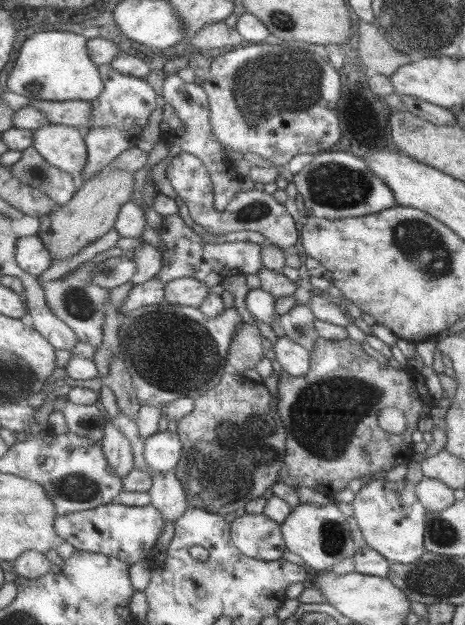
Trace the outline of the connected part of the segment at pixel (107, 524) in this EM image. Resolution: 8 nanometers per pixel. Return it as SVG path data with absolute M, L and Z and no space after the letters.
M113 502L94 509L58 516L54 525L61 541L71 544L76 551L90 550L120 558L123 562L133 565L154 552L155 542L165 530L165 522L161 511L151 503L147 506L127 506Z

